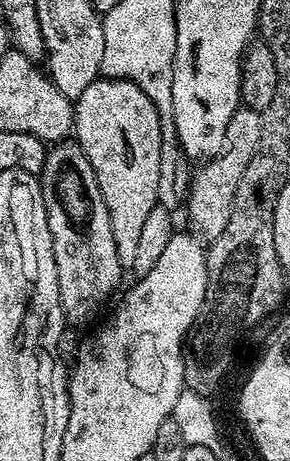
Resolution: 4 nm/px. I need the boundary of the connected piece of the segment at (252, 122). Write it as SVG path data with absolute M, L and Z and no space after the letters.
M238 108L235 116L231 116L231 124L227 124L225 149L204 164L198 165L197 175L189 186L189 218L193 221L192 229L202 239L212 240L227 228L227 220L231 220L231 208L235 188L239 184L239 176L243 176L243 168L255 156L259 148L259 132L261 131L261 116L256 110Z

